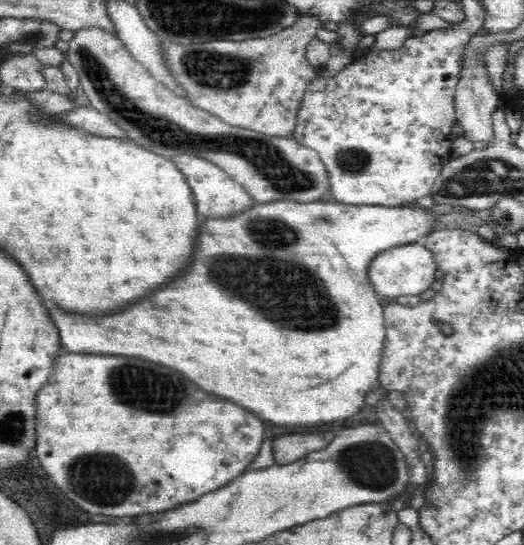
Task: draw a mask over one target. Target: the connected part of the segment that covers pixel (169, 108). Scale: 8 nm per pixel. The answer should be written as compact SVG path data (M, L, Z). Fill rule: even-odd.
M97 26L75 31L66 55L78 73L90 106L115 121L141 147L167 159L179 153L207 159L222 167L258 203L277 200L309 203L327 193L329 173L314 149L301 145L293 136L275 137L229 125L193 106L187 97L175 95L157 81L109 31Z

